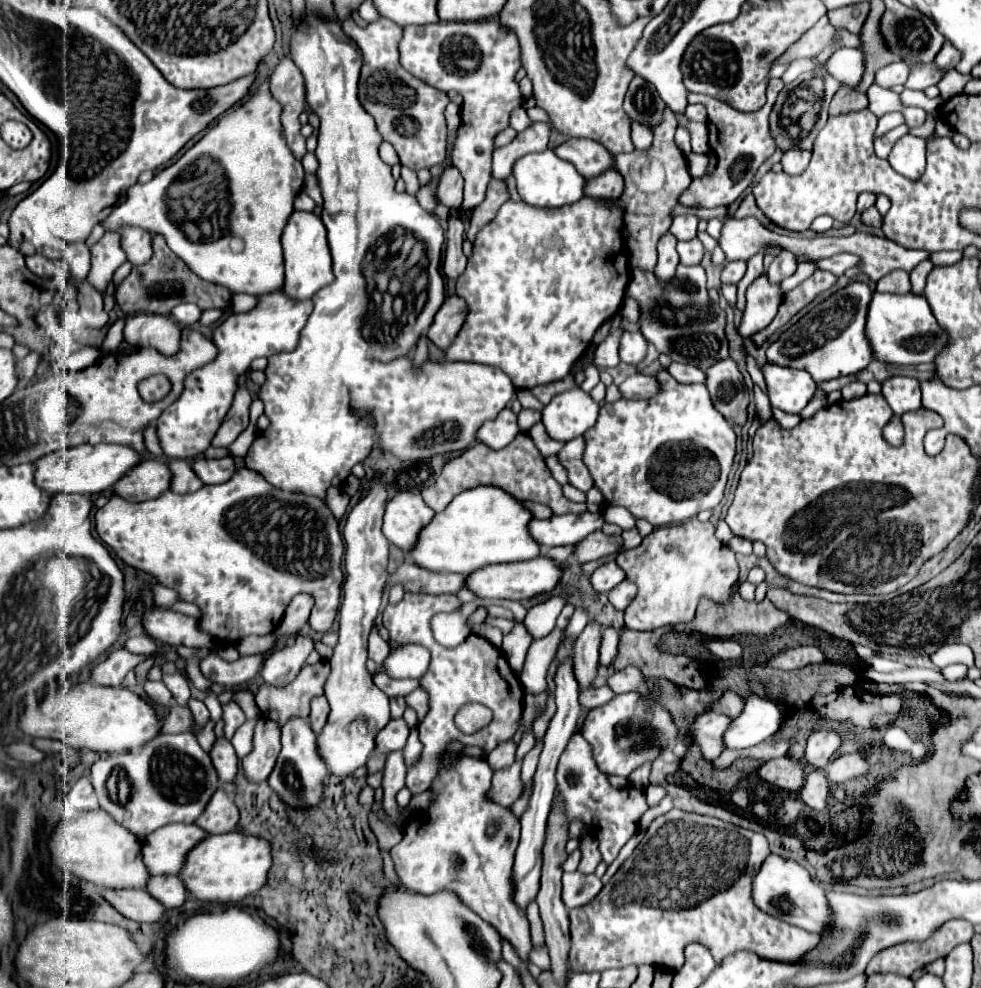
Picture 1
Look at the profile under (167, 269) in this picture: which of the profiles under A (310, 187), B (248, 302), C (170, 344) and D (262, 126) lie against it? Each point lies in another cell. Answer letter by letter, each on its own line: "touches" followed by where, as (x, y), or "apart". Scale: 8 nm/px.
A: apart
B: touches (230, 302)
C: touches (149, 312)
D: touches (188, 267)

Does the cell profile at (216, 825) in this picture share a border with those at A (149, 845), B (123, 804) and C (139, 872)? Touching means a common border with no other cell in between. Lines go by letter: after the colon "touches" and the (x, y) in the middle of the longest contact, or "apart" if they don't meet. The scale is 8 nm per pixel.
A: touches (201, 828)
B: touches (208, 803)
C: apart

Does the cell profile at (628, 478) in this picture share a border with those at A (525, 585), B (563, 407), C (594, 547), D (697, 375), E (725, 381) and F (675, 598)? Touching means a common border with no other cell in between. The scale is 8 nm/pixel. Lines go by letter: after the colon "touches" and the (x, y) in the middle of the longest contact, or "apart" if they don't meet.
A: apart
B: touches (595, 422)
C: apart
D: touches (682, 382)
E: touches (716, 408)
F: touches (675, 523)

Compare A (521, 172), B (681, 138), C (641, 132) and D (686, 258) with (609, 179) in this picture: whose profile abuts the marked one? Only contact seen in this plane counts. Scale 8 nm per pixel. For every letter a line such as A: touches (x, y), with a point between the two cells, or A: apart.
A: touches (584, 188)
B: apart
C: apart
D: apart

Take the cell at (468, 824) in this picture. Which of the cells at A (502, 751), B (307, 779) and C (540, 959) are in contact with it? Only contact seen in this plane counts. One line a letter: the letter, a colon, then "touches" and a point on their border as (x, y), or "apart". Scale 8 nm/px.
A: touches (488, 765)
B: apart
C: touches (529, 956)

